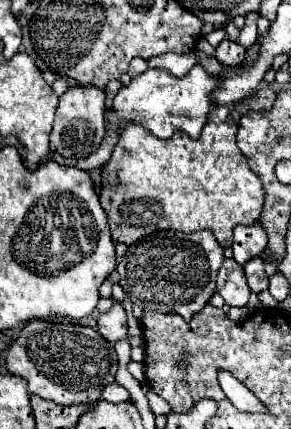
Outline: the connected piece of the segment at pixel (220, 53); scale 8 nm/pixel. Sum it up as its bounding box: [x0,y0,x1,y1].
[216,38,246,66]

